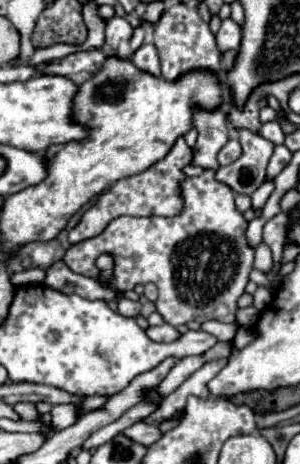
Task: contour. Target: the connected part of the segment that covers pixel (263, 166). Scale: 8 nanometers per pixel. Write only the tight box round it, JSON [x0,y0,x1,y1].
[217,130,275,194]

